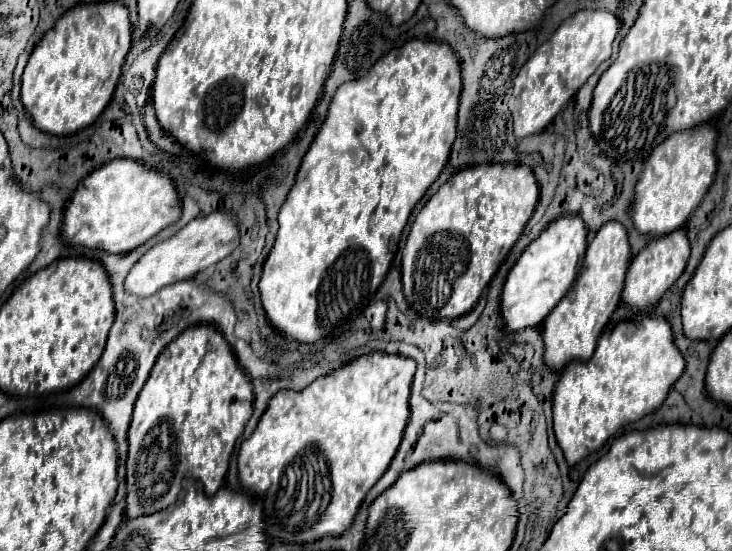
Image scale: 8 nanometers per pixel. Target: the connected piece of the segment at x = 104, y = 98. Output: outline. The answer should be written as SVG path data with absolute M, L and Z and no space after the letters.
M96 2L90 6L78 4L64 12L36 44L22 74L22 104L28 108L36 128L54 136L68 136L90 126L106 108L116 90L130 42L132 24L128 20L128 8L120 2Z

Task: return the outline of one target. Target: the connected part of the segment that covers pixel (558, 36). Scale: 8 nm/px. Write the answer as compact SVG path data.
M582 10L558 26L558 30L520 68L520 74L514 80L508 108L512 112L516 138L542 132L554 120L594 70L610 58L618 30L620 20L606 10Z

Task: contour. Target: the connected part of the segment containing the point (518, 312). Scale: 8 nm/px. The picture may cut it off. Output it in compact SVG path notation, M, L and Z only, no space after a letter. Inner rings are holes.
M580 216L556 218L518 258L502 292L502 318L510 332L540 326L560 298L570 290L586 252L586 228Z

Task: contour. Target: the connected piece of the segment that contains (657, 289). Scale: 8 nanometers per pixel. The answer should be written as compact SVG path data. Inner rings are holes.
M682 228L668 236L660 236L648 242L644 250L636 254L630 262L630 268L626 272L626 286L622 292L622 302L632 308L654 306L662 298L662 294L680 278L680 274L684 272L688 264L688 256L690 256L690 242L688 242L686 230Z

